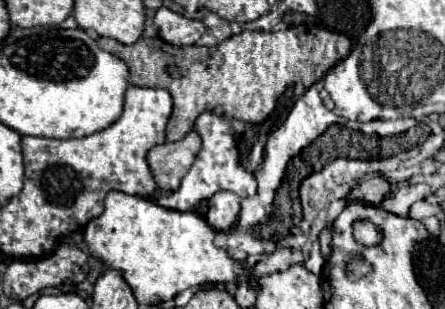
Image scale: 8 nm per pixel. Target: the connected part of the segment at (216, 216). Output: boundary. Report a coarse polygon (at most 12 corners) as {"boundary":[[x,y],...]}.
{"boundary":[[218,192],[210,198],[206,221],[216,230],[234,226],[240,196]]}

